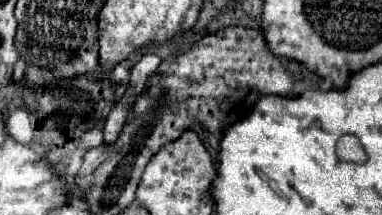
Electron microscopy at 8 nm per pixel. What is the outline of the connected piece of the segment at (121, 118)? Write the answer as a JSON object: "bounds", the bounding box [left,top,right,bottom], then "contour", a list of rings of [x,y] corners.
{"bounds":[103,103,133,145],"contour":[[[115,103],[115,111],[109,113],[107,121],[105,121],[105,127],[103,127],[103,141],[105,145],[113,145],[121,133],[121,129],[125,127],[125,119],[127,119],[127,109],[131,107],[133,103]]]}

